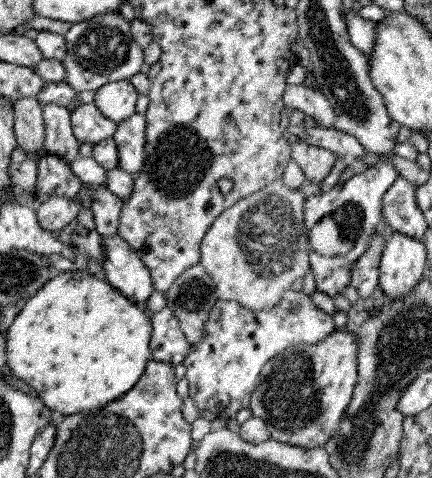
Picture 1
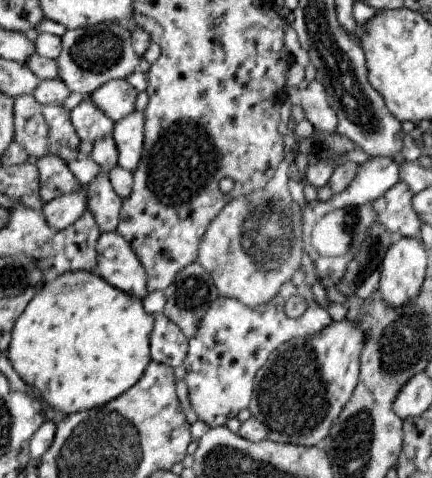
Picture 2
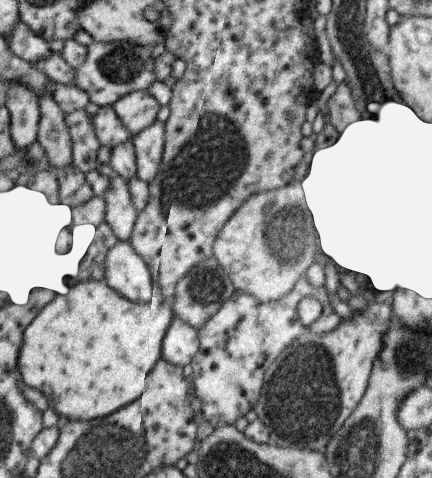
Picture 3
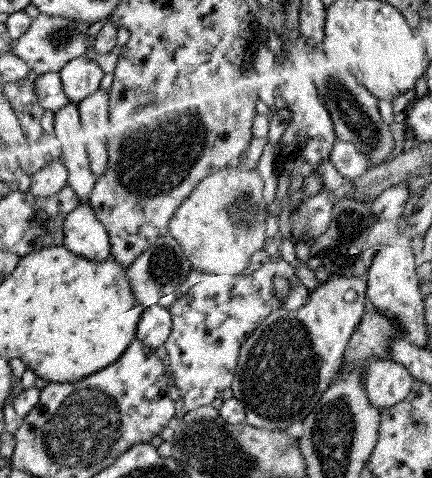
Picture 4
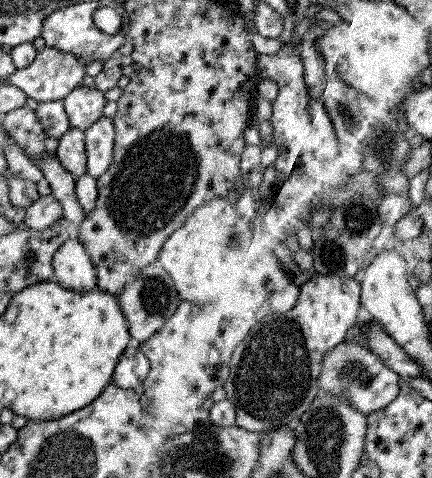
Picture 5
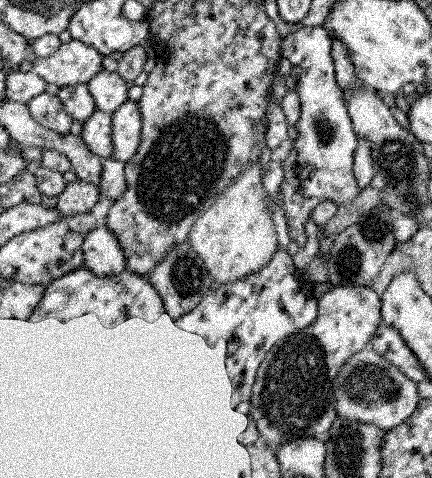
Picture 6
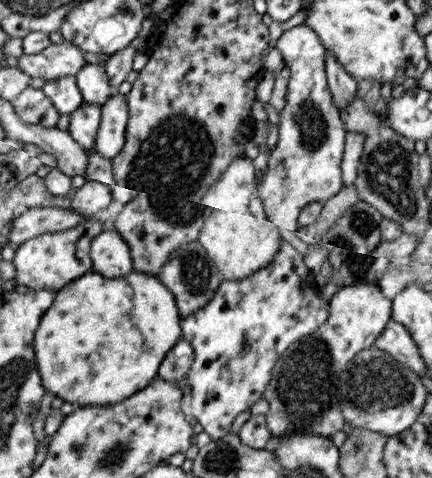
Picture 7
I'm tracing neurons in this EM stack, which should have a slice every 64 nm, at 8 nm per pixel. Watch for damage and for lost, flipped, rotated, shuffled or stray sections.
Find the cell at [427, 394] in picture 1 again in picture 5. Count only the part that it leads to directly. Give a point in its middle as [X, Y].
[353, 371]

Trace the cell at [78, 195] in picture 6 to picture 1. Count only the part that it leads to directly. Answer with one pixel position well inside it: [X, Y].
[55, 215]

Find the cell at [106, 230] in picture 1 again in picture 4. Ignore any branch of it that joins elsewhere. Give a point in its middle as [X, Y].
[83, 181]

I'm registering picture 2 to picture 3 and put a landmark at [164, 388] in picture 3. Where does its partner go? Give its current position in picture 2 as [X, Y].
[155, 393]

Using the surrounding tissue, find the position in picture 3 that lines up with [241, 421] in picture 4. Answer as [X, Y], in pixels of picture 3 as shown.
[265, 442]

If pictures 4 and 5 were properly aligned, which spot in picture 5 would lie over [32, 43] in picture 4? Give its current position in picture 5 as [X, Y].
[37, 74]

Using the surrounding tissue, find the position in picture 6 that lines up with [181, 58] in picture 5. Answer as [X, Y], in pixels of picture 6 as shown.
[205, 41]

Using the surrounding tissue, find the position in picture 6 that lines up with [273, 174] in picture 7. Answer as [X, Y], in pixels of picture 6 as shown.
[284, 177]

